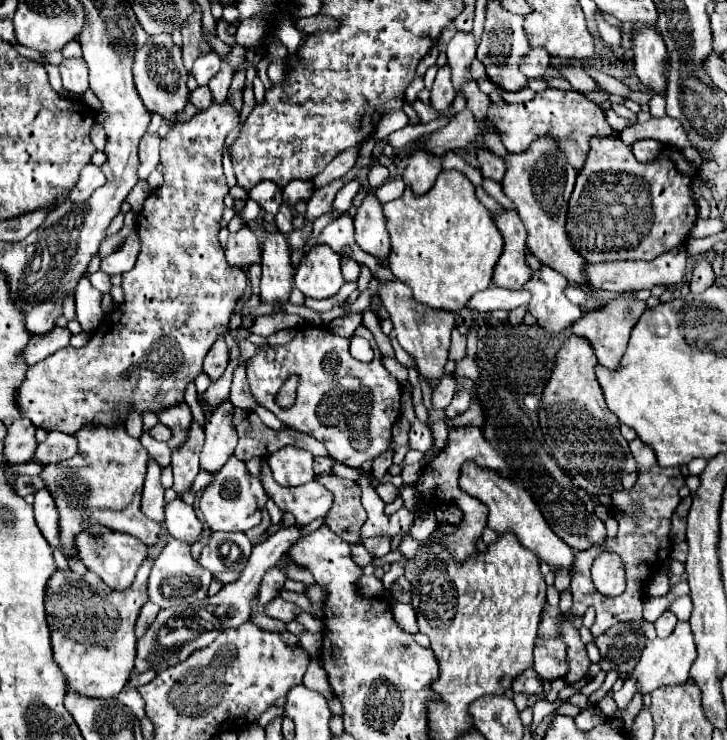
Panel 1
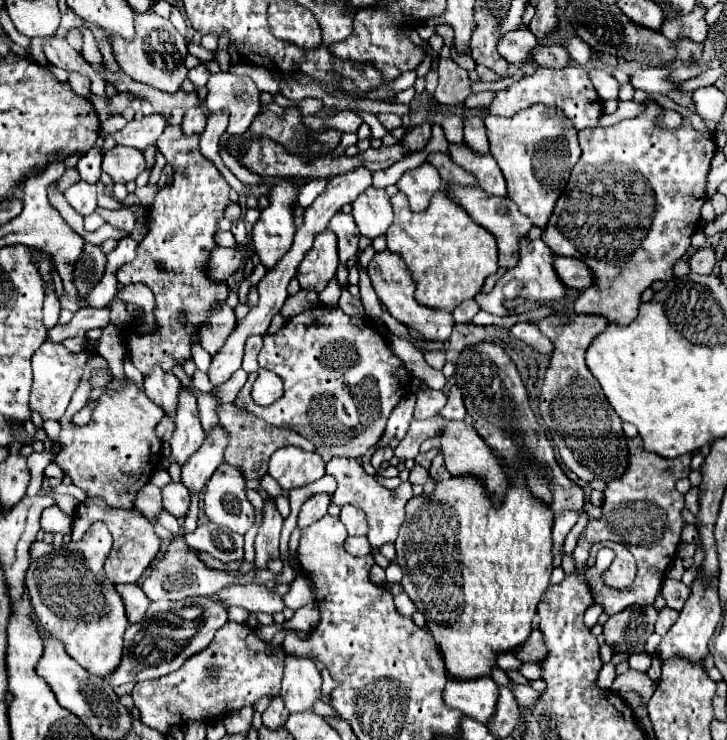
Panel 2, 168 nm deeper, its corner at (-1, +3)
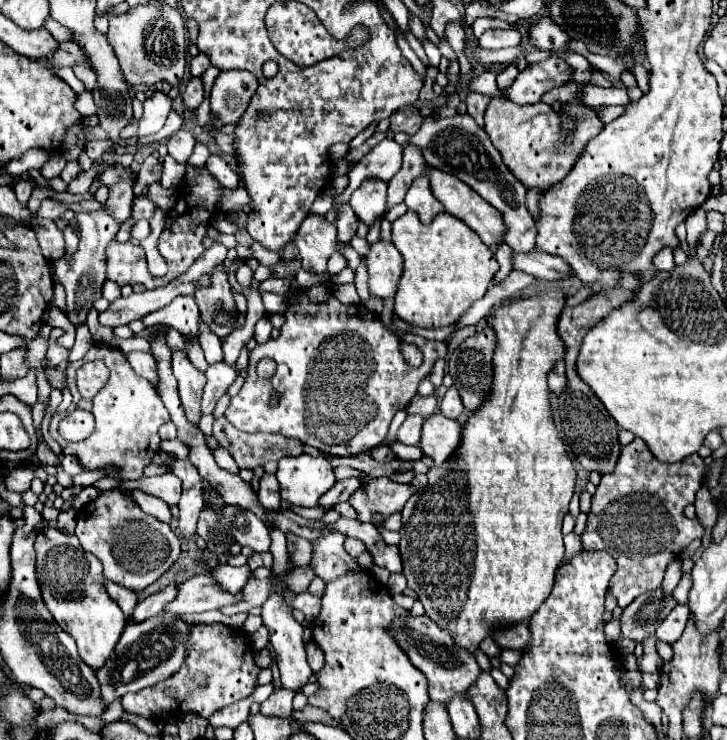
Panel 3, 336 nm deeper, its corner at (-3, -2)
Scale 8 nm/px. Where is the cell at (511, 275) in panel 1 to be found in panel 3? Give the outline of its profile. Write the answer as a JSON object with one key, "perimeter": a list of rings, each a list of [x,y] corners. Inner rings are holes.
{"perimeter":[[[431,170],[429,174],[431,180],[431,190],[435,194],[435,198],[445,206],[445,212],[453,214],[455,218],[463,220],[471,230],[475,230],[479,234],[479,238],[495,252],[501,244],[505,244],[505,220],[503,214],[499,210],[495,210],[489,202],[483,202],[483,198],[479,198],[479,194],[475,194],[475,190],[471,190],[465,182],[459,182],[459,178],[451,176],[451,174],[443,174],[439,170]]]}

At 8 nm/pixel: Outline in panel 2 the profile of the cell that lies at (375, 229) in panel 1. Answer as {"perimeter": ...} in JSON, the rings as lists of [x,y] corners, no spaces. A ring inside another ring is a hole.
{"perimeter":[[[377,187],[365,189],[365,193],[361,193],[357,201],[353,201],[351,215],[355,217],[361,235],[369,239],[383,235],[393,223],[393,209],[389,203],[389,195],[385,193],[385,189]]]}

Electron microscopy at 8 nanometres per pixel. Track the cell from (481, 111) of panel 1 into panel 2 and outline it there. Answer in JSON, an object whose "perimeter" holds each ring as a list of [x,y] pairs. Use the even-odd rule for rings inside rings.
{"perimeter":[[[439,59],[439,85],[433,97],[439,103],[455,105],[455,101],[465,101],[471,95],[471,81],[465,69],[461,69],[451,59]]]}

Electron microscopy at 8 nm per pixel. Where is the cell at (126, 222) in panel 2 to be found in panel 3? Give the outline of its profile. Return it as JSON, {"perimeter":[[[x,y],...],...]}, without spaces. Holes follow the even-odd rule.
{"perimeter":[[[137,196],[137,198],[133,200],[131,218],[133,218],[133,220],[141,220],[141,218],[149,220],[151,214],[153,214],[153,210],[155,210],[155,204],[153,204],[147,196]]]}

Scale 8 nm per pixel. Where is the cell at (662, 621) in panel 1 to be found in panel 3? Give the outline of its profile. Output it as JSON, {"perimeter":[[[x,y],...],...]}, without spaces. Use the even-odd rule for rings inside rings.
{"perimeter":[[[675,606],[667,618],[659,624],[657,628],[657,638],[663,640],[663,642],[669,642],[673,644],[685,630],[685,624],[689,620],[689,614],[687,614],[687,606]]]}

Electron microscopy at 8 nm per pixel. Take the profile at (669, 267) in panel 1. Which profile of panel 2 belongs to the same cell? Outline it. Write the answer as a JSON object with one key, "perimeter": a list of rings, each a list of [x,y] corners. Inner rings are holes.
{"perimeter":[[[555,255],[553,257],[553,269],[557,273],[557,277],[561,279],[561,283],[565,287],[575,287],[575,289],[585,289],[587,285],[591,285],[593,275],[589,271],[589,267],[581,265],[581,261],[573,259],[573,257],[563,257],[563,255]]]}

